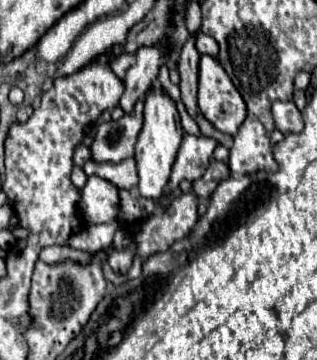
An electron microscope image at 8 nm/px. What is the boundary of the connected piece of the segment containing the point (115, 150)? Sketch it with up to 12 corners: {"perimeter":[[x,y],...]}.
{"perimeter":[[143,103],[117,121],[99,125],[93,161],[133,157],[143,127]]}

